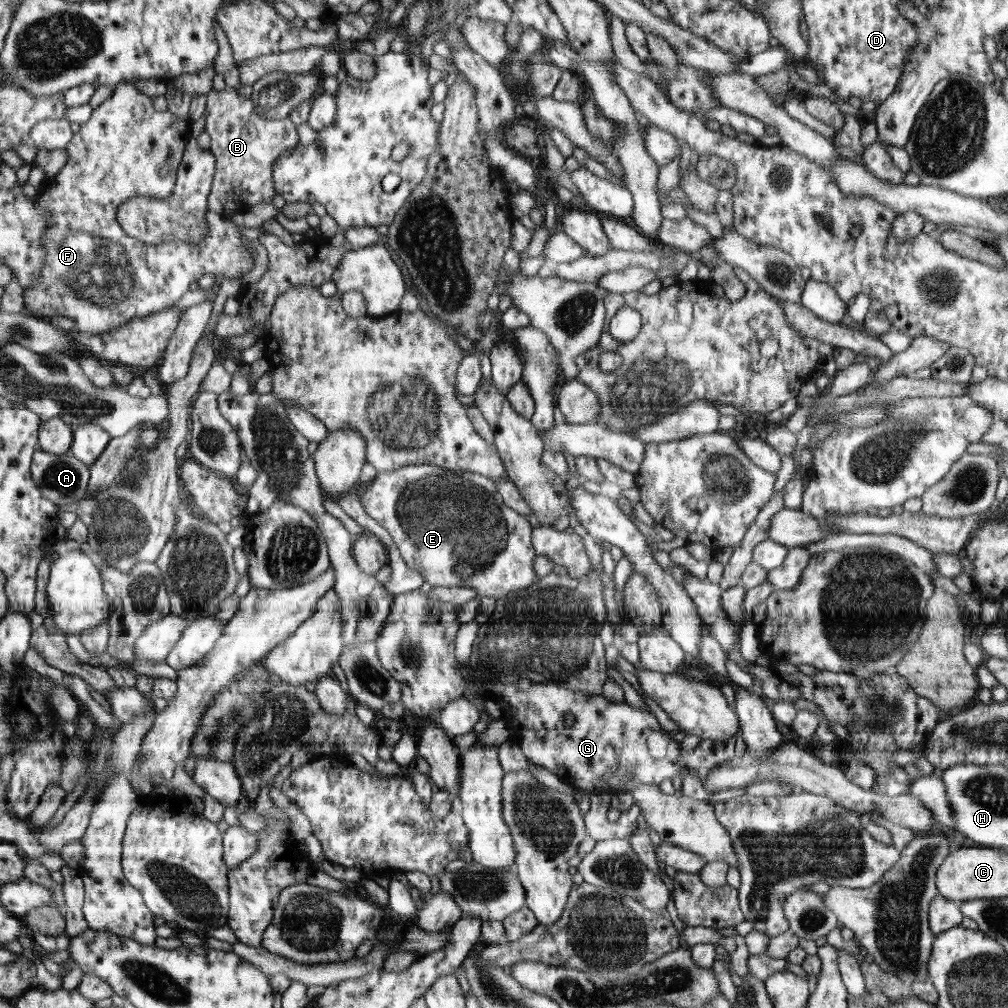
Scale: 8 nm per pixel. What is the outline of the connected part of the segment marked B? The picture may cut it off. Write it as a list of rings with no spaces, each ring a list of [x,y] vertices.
[[[212,88],[206,94],[206,124],[205,130],[210,135],[211,145],[209,150],[213,153],[217,163],[214,171],[213,186],[208,198],[208,210],[219,213],[230,222],[236,222],[244,213],[249,212],[249,208],[258,202],[270,203],[272,197],[277,195],[274,190],[272,180],[273,162],[284,151],[293,151],[299,143],[297,125],[289,117],[283,119],[270,119],[258,114],[254,103],[240,98],[237,90],[225,88],[222,91]]]

